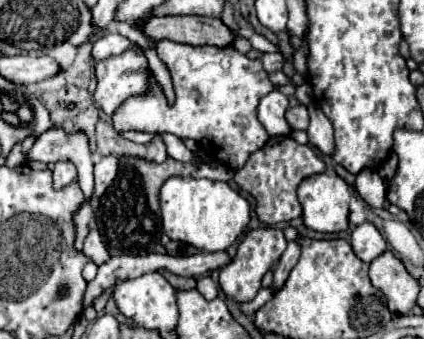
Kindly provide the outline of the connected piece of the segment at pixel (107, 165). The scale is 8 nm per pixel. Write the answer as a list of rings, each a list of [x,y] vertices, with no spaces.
[[[104,156],[96,166],[94,166],[94,196],[102,196],[106,188],[112,184],[112,180],[118,174],[118,158],[116,156]]]

